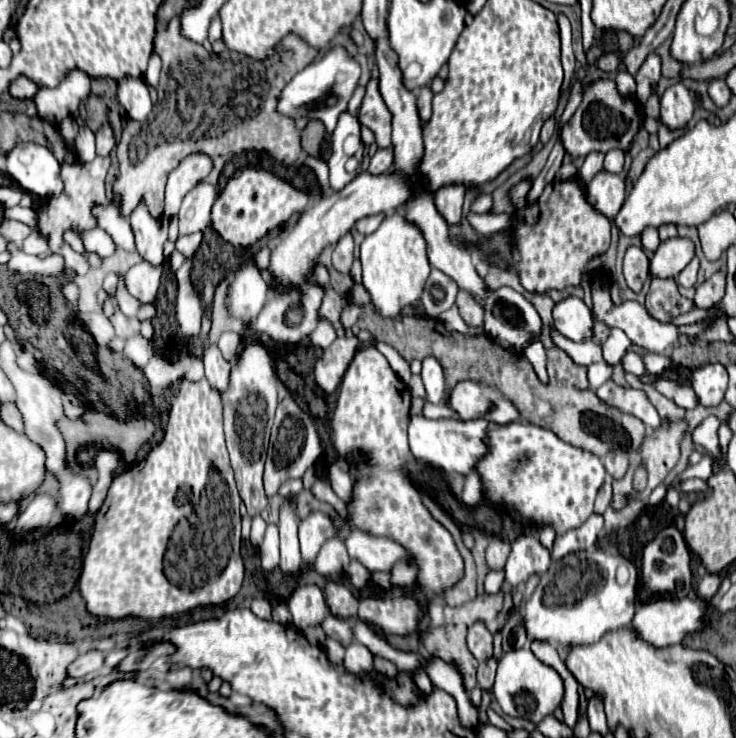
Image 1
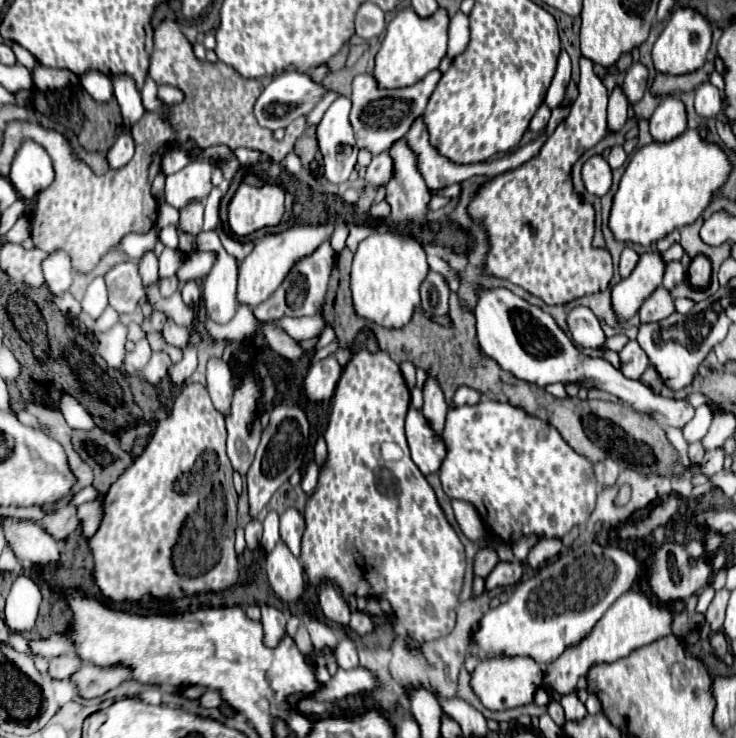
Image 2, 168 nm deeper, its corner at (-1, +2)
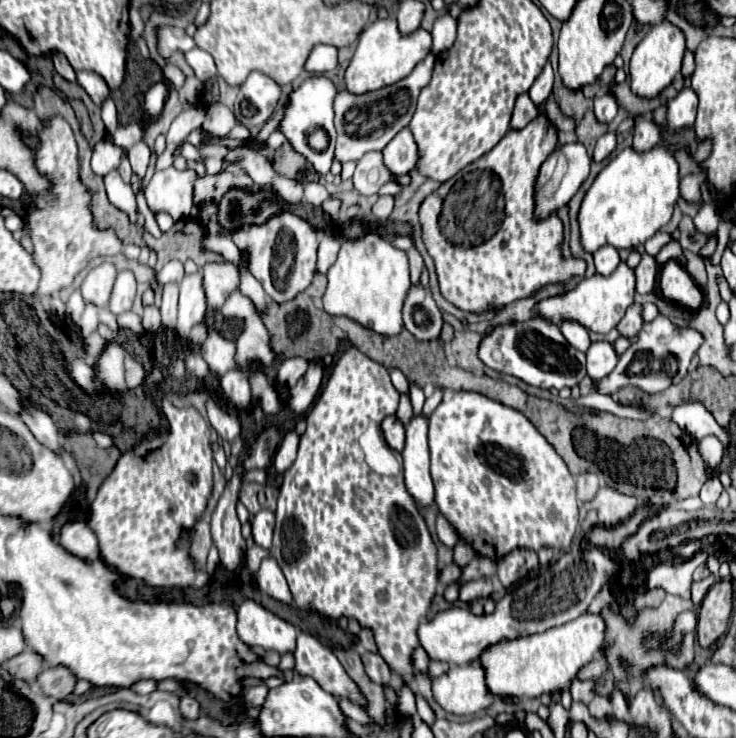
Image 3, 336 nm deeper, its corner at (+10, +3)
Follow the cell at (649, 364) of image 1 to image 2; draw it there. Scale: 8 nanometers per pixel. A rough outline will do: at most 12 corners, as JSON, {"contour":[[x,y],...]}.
{"contour":[[628,341],[620,351],[622,373],[640,379],[648,355],[638,341]]}

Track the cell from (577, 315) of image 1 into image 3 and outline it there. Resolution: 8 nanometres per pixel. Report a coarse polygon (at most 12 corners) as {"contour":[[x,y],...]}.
{"contour":[[563,322],[561,332],[579,352],[591,346],[589,332],[577,322]]}

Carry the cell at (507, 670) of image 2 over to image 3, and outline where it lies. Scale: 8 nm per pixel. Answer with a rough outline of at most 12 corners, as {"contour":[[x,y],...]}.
{"contour":[[449,664],[435,702],[467,716],[493,702],[481,666]]}

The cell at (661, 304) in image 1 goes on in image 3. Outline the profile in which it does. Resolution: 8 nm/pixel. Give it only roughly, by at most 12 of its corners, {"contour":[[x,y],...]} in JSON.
{"contour":[[629,306],[617,332],[635,338],[641,330],[641,306]]}

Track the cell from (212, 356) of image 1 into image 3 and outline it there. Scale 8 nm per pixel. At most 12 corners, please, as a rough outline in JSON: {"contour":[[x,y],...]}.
{"contour":[[209,400],[211,426],[225,442],[241,434],[237,416],[223,412]]}

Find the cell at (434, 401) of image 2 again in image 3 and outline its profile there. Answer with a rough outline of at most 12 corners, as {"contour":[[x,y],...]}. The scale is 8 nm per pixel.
{"contour":[[427,420],[405,430],[403,476],[419,508],[433,504]]}

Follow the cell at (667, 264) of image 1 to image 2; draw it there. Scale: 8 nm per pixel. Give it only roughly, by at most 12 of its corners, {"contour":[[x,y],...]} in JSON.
{"contour":[[660,251],[644,253],[612,289],[620,321],[630,319],[664,279]]}

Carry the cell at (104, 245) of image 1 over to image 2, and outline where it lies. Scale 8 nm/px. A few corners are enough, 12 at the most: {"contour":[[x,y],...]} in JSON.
{"contour":[[160,229],[144,235],[128,233],[118,249],[128,257],[142,257],[153,250]]}

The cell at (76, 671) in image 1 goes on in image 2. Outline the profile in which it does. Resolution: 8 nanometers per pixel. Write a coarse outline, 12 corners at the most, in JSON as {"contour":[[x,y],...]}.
{"contour":[[76,655],[50,661],[52,679],[66,679],[82,665]]}

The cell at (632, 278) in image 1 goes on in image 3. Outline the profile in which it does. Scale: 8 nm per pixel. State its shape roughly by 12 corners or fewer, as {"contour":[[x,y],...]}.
{"contour":[[601,246],[595,254],[595,270],[601,276],[613,274],[619,254],[613,246]]}

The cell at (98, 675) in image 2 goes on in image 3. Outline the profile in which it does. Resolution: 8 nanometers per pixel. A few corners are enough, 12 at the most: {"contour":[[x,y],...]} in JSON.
{"contour":[[63,666],[45,668],[37,676],[43,692],[63,700],[77,678]]}

